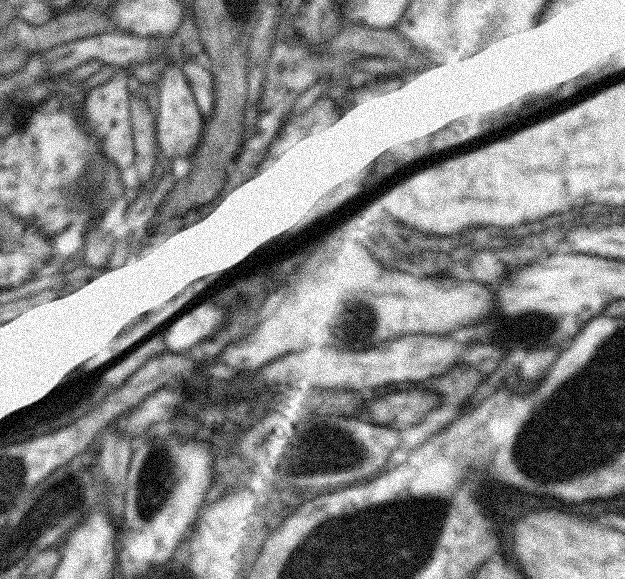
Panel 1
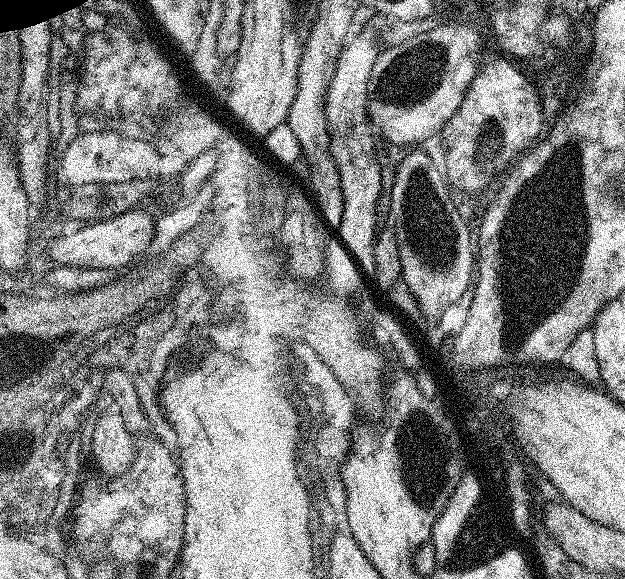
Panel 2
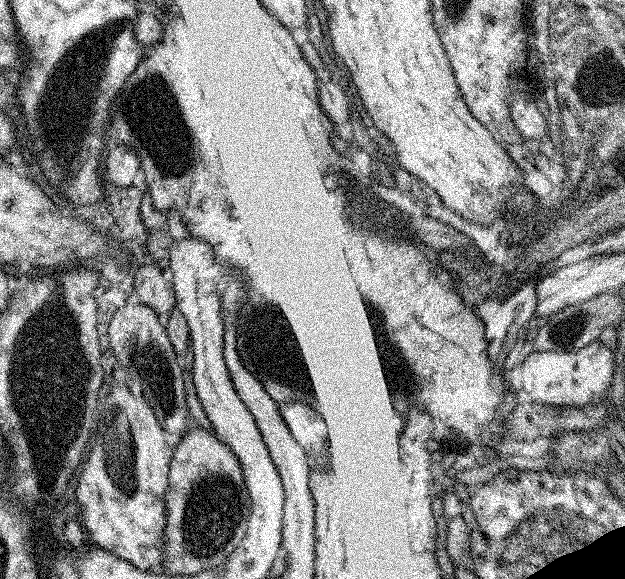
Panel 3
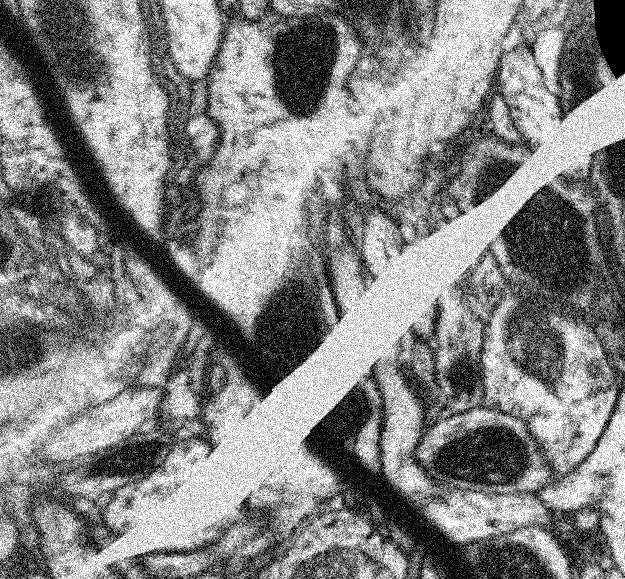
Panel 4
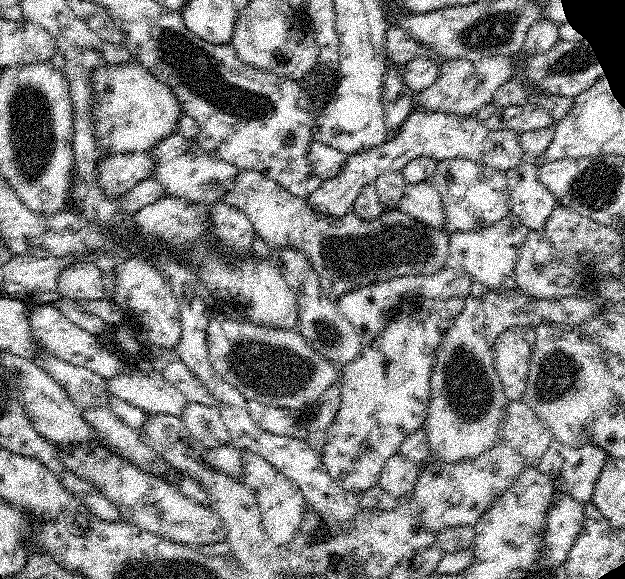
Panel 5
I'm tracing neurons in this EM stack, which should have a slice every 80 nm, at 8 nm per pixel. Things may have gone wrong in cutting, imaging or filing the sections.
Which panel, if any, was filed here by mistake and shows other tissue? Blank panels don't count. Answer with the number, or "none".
5

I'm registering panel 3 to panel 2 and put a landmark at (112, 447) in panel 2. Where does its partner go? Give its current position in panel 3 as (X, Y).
(513, 95)

